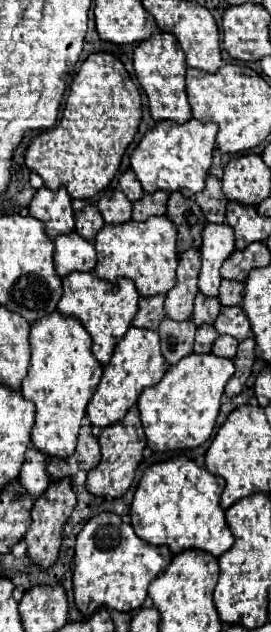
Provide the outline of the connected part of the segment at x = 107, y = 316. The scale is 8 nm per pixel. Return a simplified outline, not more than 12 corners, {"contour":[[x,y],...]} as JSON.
{"contour":[[62,279],[58,311],[76,317],[106,365],[140,295],[128,279]]}

